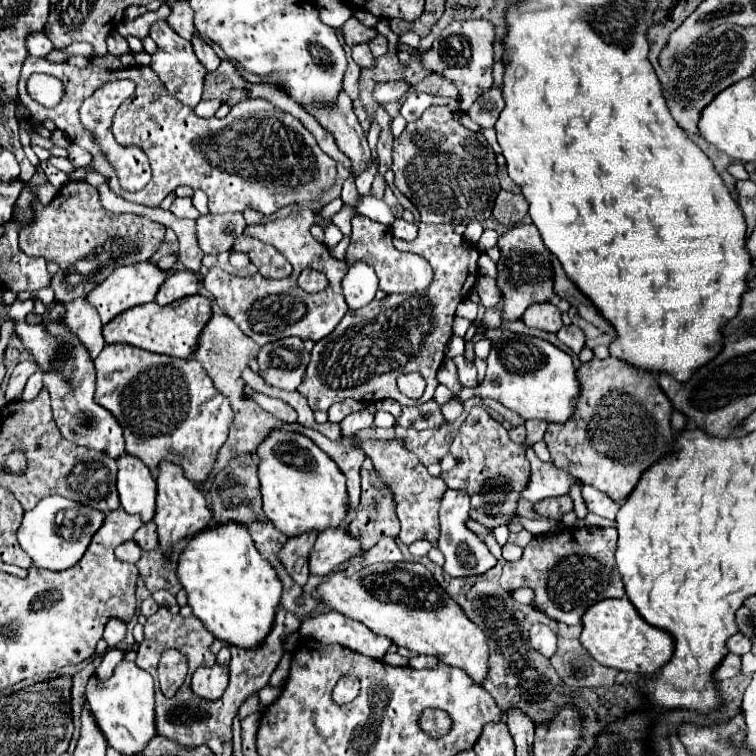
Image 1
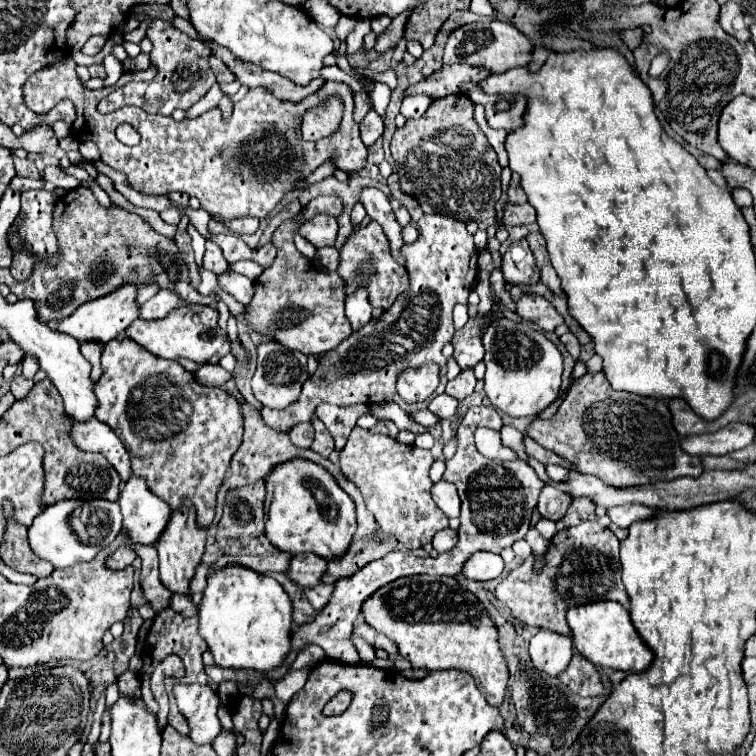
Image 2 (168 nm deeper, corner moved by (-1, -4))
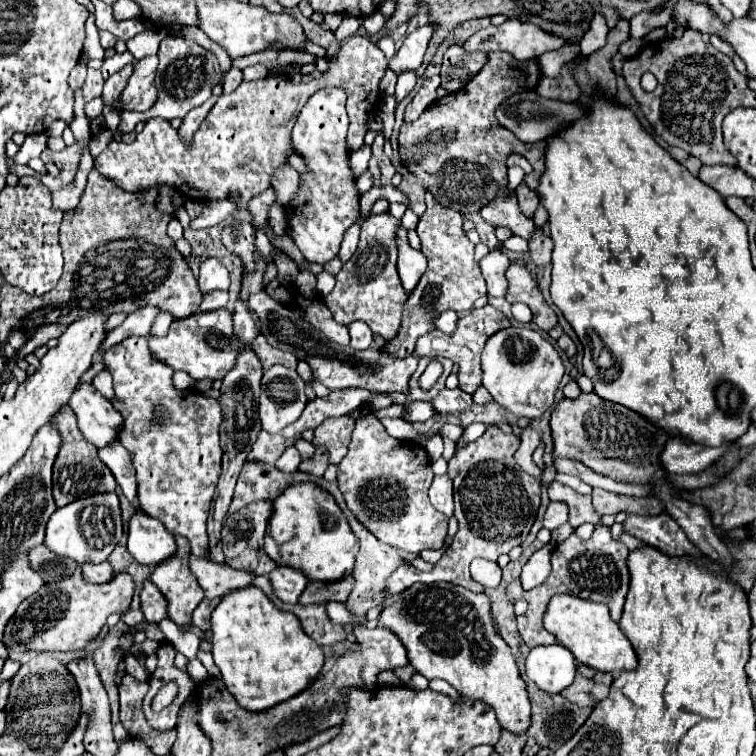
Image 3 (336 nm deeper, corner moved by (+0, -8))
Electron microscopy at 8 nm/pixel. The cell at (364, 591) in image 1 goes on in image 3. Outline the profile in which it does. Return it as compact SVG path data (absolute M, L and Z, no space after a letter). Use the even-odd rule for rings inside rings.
M434 582L412 584L380 614L380 626L390 628L408 650L410 664L424 678L446 680L460 696L488 704L504 730L524 734L530 724L530 700L526 682L520 678L510 646L494 632L490 600L466 588Z

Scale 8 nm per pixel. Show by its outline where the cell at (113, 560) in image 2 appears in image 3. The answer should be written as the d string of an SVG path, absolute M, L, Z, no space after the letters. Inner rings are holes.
M108 562L102 564L84 564L82 566L82 578L90 584L104 584L112 578L112 566Z

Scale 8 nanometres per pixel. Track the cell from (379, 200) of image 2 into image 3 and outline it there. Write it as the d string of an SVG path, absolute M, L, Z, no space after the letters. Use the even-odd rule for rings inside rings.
M400 228L398 230L398 274L406 294L412 294L424 270L426 270L426 256L410 248L406 238L406 228Z

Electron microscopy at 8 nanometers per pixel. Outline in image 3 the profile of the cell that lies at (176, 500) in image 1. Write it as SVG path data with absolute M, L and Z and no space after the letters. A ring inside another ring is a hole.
M176 536L176 546L176 556L154 568L152 584L156 584L156 588L168 600L166 618L172 620L180 630L188 630L188 626L192 626L192 612L204 594L188 568L188 540L184 536Z

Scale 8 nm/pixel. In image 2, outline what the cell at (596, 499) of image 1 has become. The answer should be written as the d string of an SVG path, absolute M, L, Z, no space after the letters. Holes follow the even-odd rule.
M623 504L617 508L607 508L607 516L619 528L629 528L629 524L647 518L649 514L653 514L653 508L645 508L643 504Z

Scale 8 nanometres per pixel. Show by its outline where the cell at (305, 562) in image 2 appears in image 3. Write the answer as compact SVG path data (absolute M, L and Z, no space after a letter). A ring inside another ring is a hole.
M278 566L274 572L270 572L268 578L272 584L272 592L286 604L296 604L302 590L308 584L302 572L294 568L286 568L286 566Z

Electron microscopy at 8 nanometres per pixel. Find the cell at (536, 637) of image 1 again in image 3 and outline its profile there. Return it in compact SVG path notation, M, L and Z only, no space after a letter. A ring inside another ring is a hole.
M562 644L536 646L526 658L526 676L544 692L560 694L574 680L576 664L572 652Z

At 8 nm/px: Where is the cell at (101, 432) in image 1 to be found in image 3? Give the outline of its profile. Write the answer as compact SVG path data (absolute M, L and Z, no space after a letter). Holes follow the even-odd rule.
M114 442L112 446L100 448L98 456L112 470L112 474L114 474L118 486L122 488L124 496L130 502L136 502L136 470L132 466L130 452L120 442Z

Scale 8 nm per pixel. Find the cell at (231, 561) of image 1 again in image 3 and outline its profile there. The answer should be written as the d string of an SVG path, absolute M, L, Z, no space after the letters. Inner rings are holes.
M248 586L242 590L234 590L222 598L222 602L212 612L212 654L214 664L220 668L222 680L228 688L228 692L234 696L234 700L248 708L250 712L264 712L284 700L290 700L292 696L300 694L304 688L310 686L314 678L318 678L322 666L324 666L324 652L322 648L306 636L302 630L300 620L296 620L294 614L286 614L266 598L266 594L260 588Z

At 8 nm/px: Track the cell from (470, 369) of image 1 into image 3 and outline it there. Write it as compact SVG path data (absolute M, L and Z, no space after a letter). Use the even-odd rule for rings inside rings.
M444 388L438 392L436 398L430 400L430 404L438 414L454 414L454 412L466 410L472 404L472 396L462 392L460 388L454 388L454 390Z

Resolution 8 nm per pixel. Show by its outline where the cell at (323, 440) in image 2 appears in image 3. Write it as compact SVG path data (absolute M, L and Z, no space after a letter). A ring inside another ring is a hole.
M316 448L316 456L312 460L308 460L308 462L302 462L300 464L300 472L310 472L310 474L314 474L314 476L320 478L324 474L326 466L328 466L328 458L326 458L324 450Z

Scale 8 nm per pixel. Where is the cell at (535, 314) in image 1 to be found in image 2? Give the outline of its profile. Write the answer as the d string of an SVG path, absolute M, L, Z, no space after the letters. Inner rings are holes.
M533 292L521 294L517 302L517 314L527 322L537 324L545 332L553 332L559 324L563 324L563 316L555 310L555 306Z

